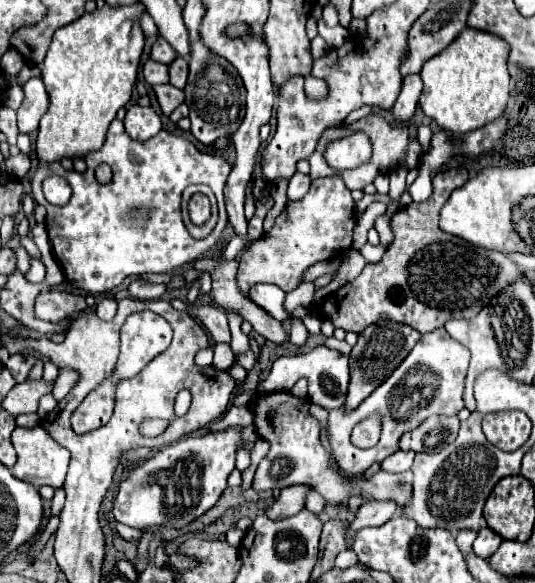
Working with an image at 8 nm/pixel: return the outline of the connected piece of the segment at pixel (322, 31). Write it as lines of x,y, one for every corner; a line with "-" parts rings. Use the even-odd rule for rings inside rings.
319,18
319,36
323,36
323,40
327,42
329,48
337,48
339,44
343,44
343,40
349,38
349,30
345,30
345,28
329,28

